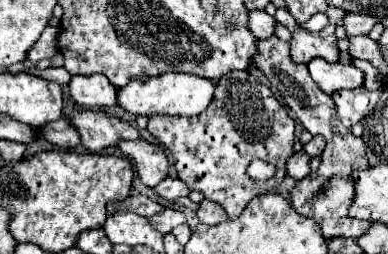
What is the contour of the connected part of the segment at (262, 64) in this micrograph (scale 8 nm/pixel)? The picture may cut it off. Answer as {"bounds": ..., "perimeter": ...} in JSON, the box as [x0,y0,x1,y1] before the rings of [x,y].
{"bounds":[251,36,371,238],"perimeter":[[[271,36],[267,40],[257,40],[257,56],[251,58],[253,66],[261,70],[267,80],[277,88],[283,102],[293,110],[293,114],[299,118],[299,122],[309,130],[313,136],[323,136],[327,142],[327,148],[321,156],[321,166],[317,172],[311,172],[307,178],[299,180],[297,186],[291,192],[291,204],[293,208],[307,218],[313,218],[319,226],[325,238],[333,236],[345,236],[345,238],[359,238],[365,232],[365,226],[371,222],[357,222],[355,218],[347,216],[349,202],[353,198],[353,180],[349,174],[353,170],[365,170],[369,168],[369,162],[365,158],[365,144],[361,138],[355,138],[349,128],[341,124],[337,118],[337,110],[333,106],[333,100],[329,94],[325,94],[309,76],[307,64],[297,64],[289,56],[289,42],[279,40],[277,36]]]}

